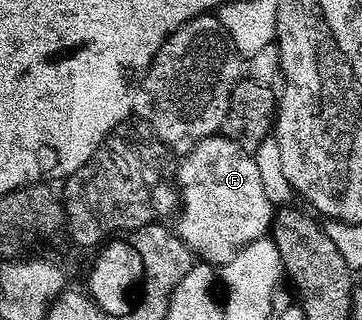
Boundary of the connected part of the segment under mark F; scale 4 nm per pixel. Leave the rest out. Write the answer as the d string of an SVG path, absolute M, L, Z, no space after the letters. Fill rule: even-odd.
M216 133L202 139L180 159L181 163L179 165L178 162L175 169L175 185L179 194L177 233L194 256L214 267L222 267L245 245L268 234L275 217L275 207L263 190L254 158L227 136Z

